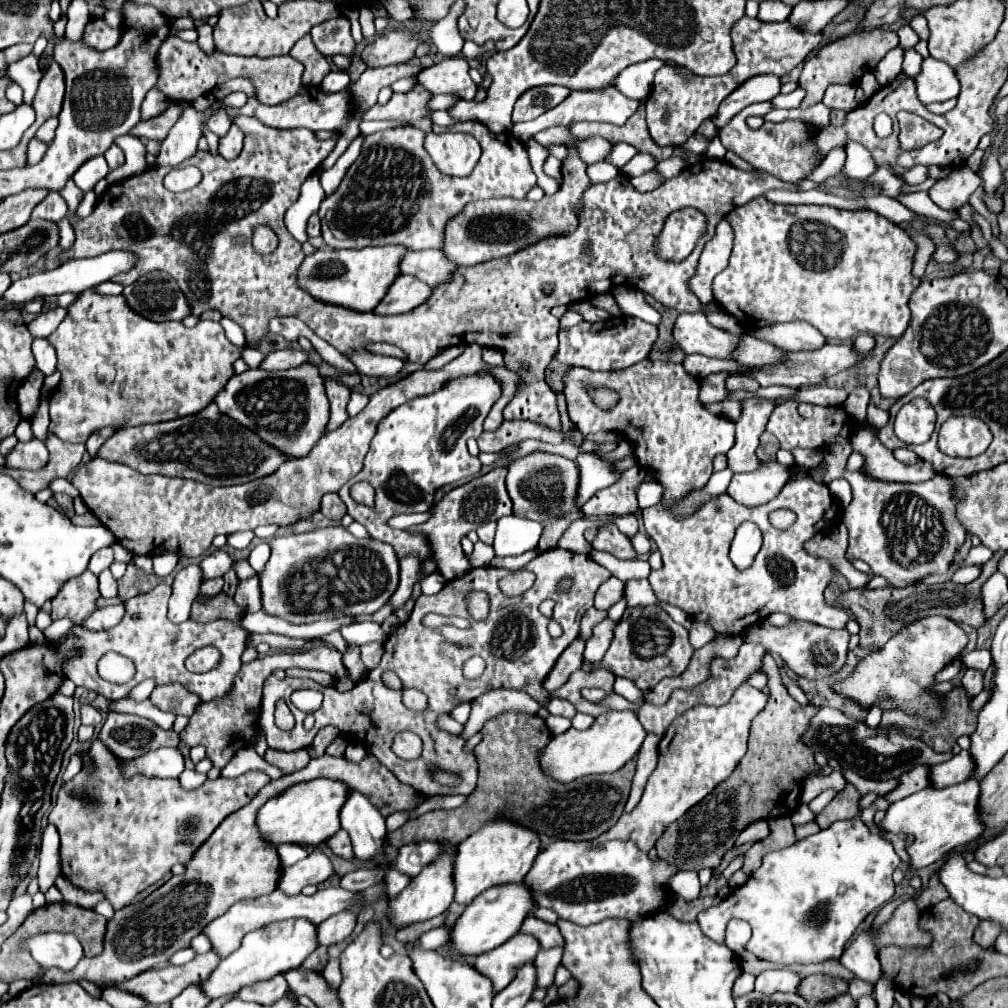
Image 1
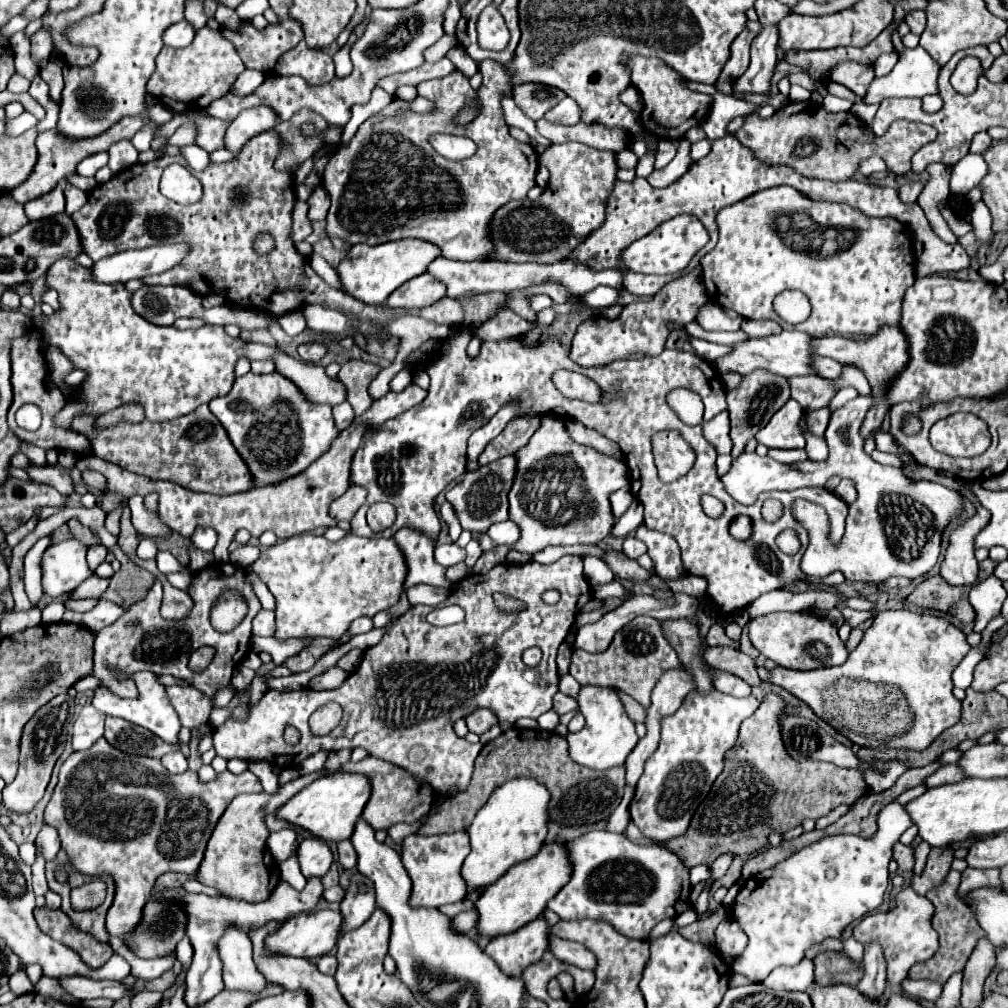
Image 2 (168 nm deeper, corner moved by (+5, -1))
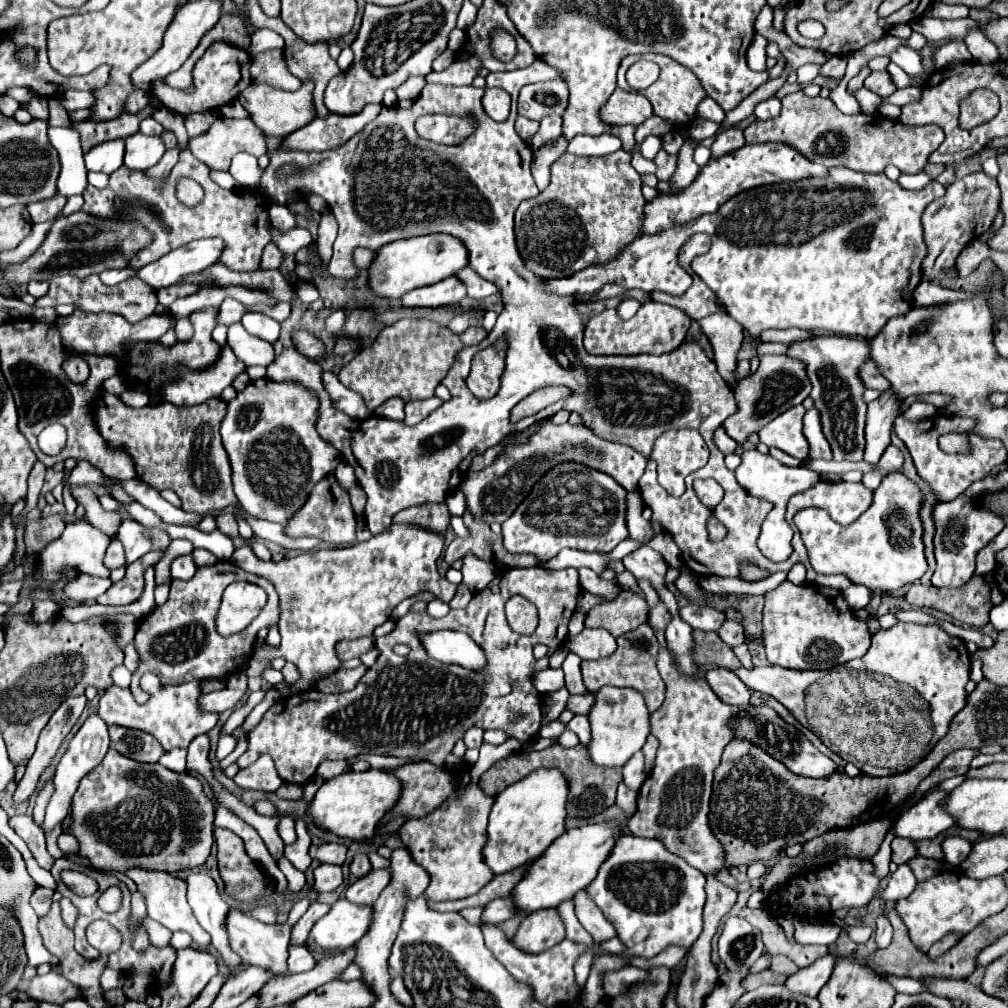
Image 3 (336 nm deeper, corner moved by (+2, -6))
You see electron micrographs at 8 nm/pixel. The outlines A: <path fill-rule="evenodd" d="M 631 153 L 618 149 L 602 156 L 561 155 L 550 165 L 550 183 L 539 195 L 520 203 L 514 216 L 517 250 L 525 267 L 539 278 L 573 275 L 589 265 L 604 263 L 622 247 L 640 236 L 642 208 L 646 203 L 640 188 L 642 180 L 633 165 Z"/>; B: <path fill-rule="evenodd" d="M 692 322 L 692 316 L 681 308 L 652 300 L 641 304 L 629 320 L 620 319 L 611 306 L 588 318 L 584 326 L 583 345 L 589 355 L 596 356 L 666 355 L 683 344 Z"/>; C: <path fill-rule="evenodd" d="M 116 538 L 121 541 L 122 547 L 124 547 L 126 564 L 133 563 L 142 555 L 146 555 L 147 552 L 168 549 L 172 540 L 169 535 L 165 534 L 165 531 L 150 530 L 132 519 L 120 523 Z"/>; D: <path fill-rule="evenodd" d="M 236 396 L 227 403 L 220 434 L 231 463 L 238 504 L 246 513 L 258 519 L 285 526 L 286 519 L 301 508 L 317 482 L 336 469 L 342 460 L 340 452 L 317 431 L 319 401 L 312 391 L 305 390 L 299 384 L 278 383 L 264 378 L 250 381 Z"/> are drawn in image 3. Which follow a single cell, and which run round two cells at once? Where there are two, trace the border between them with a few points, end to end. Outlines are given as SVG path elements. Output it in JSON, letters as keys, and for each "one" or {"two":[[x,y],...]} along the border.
{"A":"one","B":"one","C":"one","D":"one"}

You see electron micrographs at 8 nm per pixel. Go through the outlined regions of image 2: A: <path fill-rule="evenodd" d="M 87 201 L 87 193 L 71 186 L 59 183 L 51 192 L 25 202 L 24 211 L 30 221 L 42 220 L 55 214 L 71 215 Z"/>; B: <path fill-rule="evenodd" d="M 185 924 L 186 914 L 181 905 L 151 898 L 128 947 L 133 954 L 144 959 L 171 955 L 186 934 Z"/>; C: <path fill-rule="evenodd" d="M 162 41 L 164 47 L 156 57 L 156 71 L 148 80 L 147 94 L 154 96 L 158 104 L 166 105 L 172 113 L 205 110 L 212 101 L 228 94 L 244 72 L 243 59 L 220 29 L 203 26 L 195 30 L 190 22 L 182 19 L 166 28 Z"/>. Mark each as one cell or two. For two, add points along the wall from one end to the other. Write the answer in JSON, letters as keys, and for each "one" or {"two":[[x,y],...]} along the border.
{"A":{"two":[[64,183],[64,198],[65,212]]},"B":"one","C":{"two":[[197,30],[193,40],[184,47],[164,47]]}}

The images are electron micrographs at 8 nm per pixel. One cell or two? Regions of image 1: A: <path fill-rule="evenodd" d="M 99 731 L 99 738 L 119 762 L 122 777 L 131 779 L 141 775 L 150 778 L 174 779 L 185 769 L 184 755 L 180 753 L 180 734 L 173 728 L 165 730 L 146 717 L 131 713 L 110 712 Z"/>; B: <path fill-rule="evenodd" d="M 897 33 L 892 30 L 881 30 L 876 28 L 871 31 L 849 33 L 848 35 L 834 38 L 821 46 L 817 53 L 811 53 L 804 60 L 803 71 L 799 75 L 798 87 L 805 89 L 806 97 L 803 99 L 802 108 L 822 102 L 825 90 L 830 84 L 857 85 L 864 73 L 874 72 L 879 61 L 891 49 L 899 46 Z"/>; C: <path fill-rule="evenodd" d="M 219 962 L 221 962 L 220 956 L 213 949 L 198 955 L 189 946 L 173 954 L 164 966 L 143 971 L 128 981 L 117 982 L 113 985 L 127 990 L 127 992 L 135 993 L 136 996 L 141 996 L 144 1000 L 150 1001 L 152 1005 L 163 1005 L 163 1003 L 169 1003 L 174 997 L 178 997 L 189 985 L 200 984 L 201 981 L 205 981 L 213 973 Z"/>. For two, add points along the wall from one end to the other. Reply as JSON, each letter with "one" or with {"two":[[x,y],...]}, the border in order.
{"A":{"two":[[176,748],[163,746],[145,752],[140,756],[132,758],[119,757],[117,759]]},"B":"one","C":{"two":[[196,954],[189,962],[183,964],[167,963]]}}

